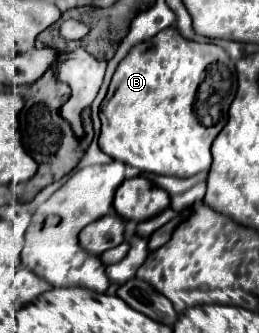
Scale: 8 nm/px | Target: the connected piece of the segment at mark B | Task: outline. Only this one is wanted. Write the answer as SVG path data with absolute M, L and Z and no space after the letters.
M166 28L158 32L150 42L134 46L130 54L118 64L108 94L100 106L100 150L110 154L114 160L120 160L124 164L136 166L142 172L152 174L188 178L198 172L210 170L210 146L222 130L220 120L224 120L226 126L228 108L236 94L232 64L234 62L220 46L186 40L176 28Z

